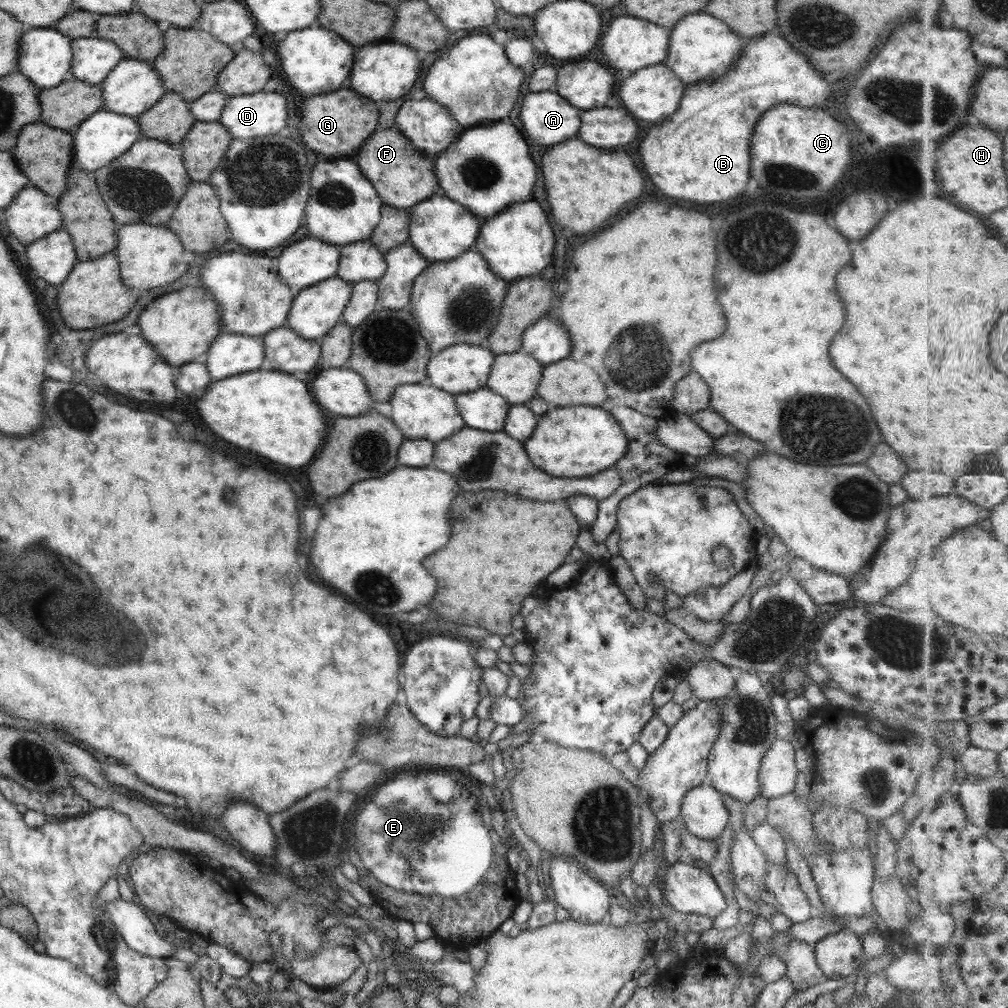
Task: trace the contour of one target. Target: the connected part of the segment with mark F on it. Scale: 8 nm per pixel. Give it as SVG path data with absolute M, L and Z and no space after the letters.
M395 130L373 132L359 148L355 160L359 172L372 184L383 205L397 208L411 208L418 202L439 192L437 179L433 174L434 156L409 144Z

